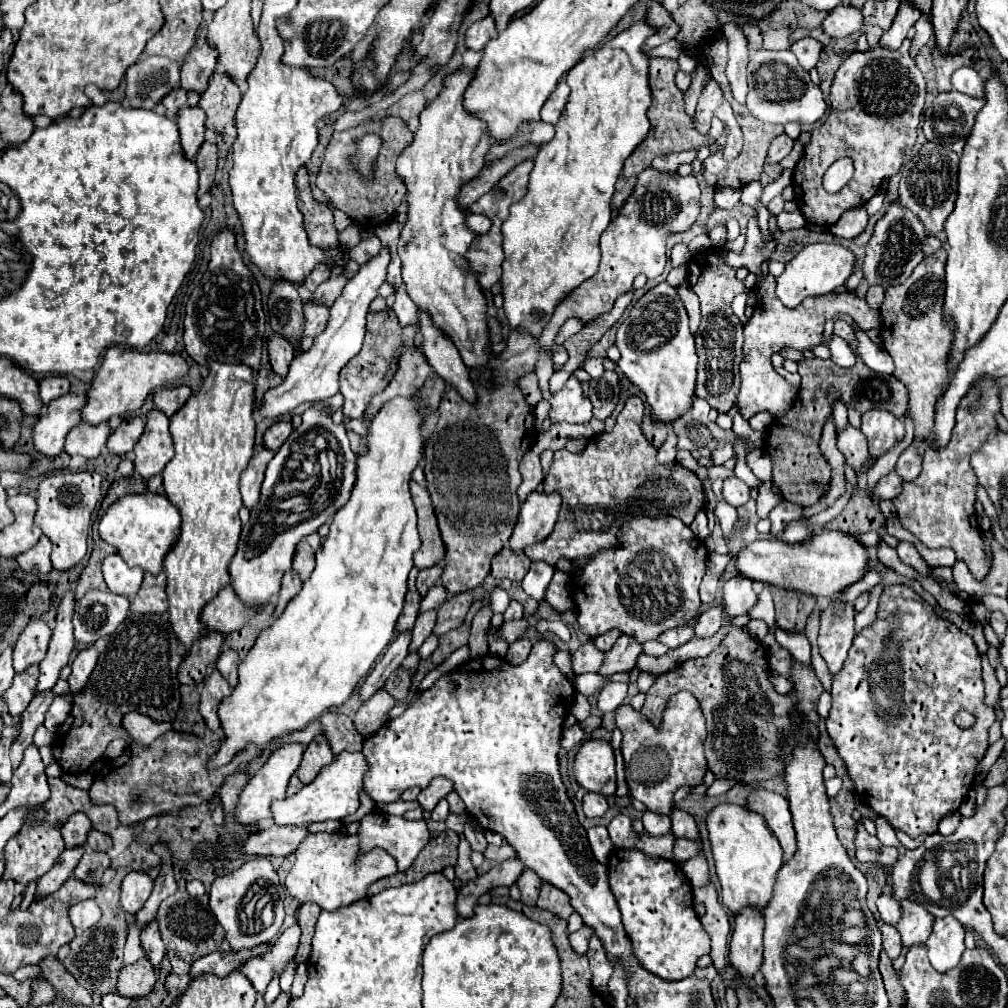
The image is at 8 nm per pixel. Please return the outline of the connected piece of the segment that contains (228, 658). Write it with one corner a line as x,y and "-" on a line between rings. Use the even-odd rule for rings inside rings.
226,650
220,654
216,668
220,670
220,674
228,680
230,688
234,688
236,680
238,680
238,654
234,650

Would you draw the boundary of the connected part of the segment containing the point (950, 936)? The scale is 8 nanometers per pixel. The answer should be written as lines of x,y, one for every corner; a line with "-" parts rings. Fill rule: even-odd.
936,918
934,930
926,942
928,960
938,972
948,972
960,962
964,952
964,926
954,918

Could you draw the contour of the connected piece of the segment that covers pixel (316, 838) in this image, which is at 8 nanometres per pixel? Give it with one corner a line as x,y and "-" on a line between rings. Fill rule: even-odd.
344,830
332,834
308,834
294,854
294,866
286,876
288,892
300,902
314,902
322,910
338,910
366,896
366,888
386,876
398,872
394,856
384,850
372,850
360,856
356,834
350,836

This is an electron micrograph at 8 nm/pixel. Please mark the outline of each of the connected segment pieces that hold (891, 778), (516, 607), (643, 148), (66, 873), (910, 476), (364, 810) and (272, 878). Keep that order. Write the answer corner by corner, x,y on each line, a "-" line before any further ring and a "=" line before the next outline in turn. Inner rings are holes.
884,586
884,592
880,596
880,604
878,604
878,616
876,620
866,626
856,638
854,644
848,652
848,658
842,666
842,670
834,676
832,682
832,708
830,708
830,716
826,720
826,728
830,738
834,740
840,758
846,764
848,776
854,782
854,792
860,798
862,804
866,804
870,810
874,810
878,816
886,818
890,822
892,828
898,828
902,832
906,832
910,838
918,838
920,834
934,834
938,832
938,824
940,820
950,814
956,812
962,804
962,800
966,798
966,794
972,790
974,780
976,780
976,766
980,764
980,760
984,758
986,750
988,750
988,728
992,726
992,722
996,720
994,708
984,704
984,682
982,682
982,666
980,666
980,654
976,650
976,644
972,642
972,638
968,634
964,634
960,628
956,628
954,624
940,620
932,606
920,596
916,594
912,588
908,586
-
966,710
970,714
974,714
976,722
970,728
960,728
954,722
954,716
=
510,600
506,612
504,612
504,620
520,620
524,616
522,612
522,604
516,602
516,600
=
652,58
650,60
650,88
652,88
652,106
648,110
648,118
652,124
650,136
632,152
632,156
626,160
622,176
634,178
638,176
642,170
646,170
650,166
650,162
656,156
664,156
670,152
686,152
686,150
700,150
706,142
708,136
702,136
700,132
696,132
692,118
684,112
684,92
676,86
674,76
678,72
678,62
670,60
670,58
=
74,846
74,848
64,850
62,856
58,858
58,864
54,864
54,868
50,872
46,872
46,876
42,876
38,880
36,896
48,896
48,894
56,892
72,876
72,872
78,866
84,852
86,852
84,846
=
940,248
932,256
926,256
922,264
918,264
912,276
900,284
886,290
886,298
880,306
882,314
882,340
884,350
894,358
894,378
900,380
908,390
908,410
906,414
914,422
914,440
900,454
896,462
896,472
904,480
914,480
922,470
922,456
918,454
920,442
934,428
934,406
938,396
950,384
950,372
946,368
946,356
952,340
950,328
942,322
942,304
944,304
944,264
946,250
=
362,790
360,792
360,808
354,812
354,814
350,814
350,816
346,816
346,818
342,818
340,822
344,824
344,826
348,826
348,824
352,824
352,822
358,822
358,820
362,820
362,816
366,816
366,814
370,814
372,810
376,808
376,804
374,804
374,800
=
254,858
244,862
238,870
220,876
210,888
210,910
226,932
226,940
234,952
254,948
278,936
284,920
284,886
268,858

